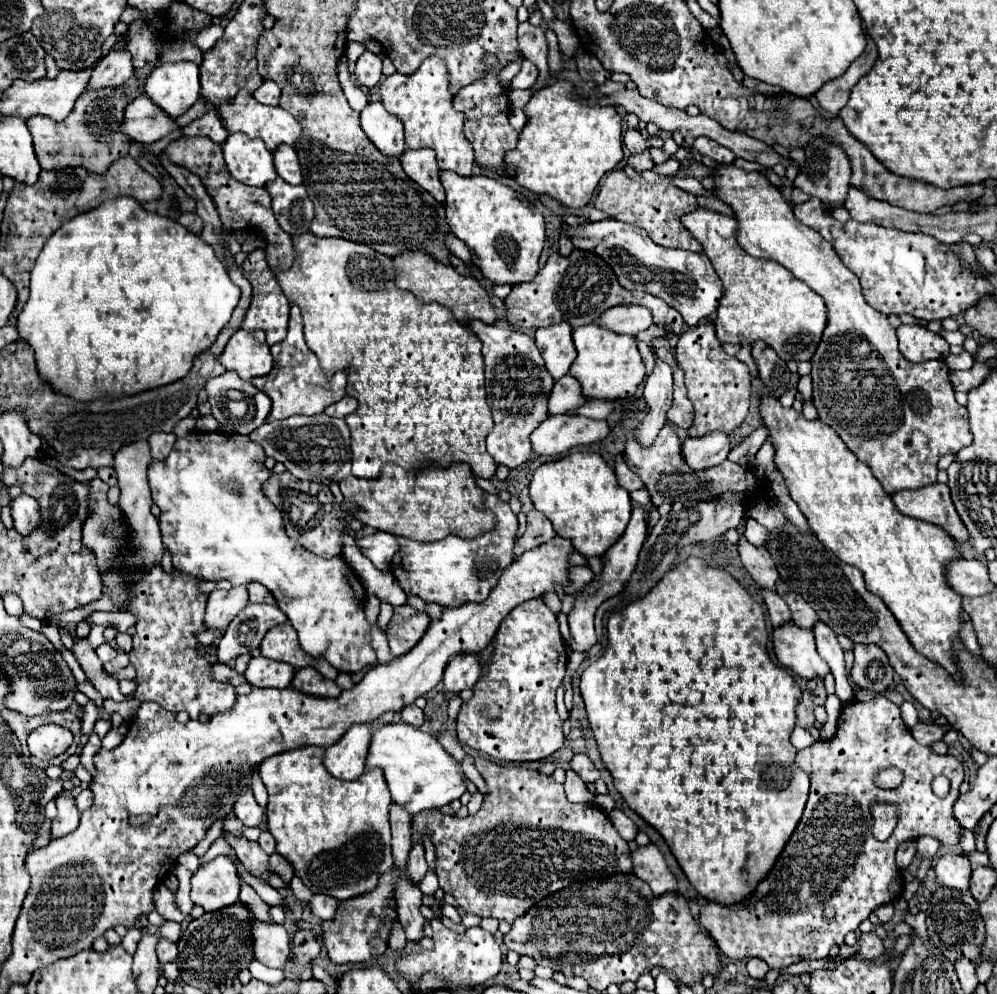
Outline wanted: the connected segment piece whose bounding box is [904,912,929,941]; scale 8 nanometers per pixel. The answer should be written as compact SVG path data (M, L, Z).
M908 912L904 918L904 921L915 929L915 933L919 933L919 937L921 937L923 941L929 941L927 927L925 927L925 913L917 913L917 915L912 915Z

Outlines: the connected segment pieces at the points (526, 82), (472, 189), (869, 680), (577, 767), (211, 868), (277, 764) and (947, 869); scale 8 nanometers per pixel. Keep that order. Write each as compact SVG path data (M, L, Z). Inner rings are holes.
M523 61L523 67L521 67L521 71L517 73L517 77L511 81L511 87L513 89L529 89L533 83L535 83L535 79L537 79L537 67L531 63L531 61Z
M441 171L441 183L447 195L445 213L453 235L469 247L471 259L483 275L497 285L533 281L545 243L545 221L541 211L527 197L515 195L514 190L491 177L463 177L453 171Z
M855 645L855 663L851 669L851 679L871 691L885 691L893 683L895 669L889 669L889 659L879 645Z
M583 753L573 755L573 759L571 759L571 769L577 771L577 775L579 775L585 783L599 779L599 769L597 769L597 767L593 765L593 761L591 761L587 755L583 755Z
M215 857L191 877L191 901L205 911L217 911L239 899L239 877L227 857Z
M307 745L307 747L299 747L293 751L283 751L279 755L267 757L261 765L259 765L259 775L261 781L265 783L267 791L269 791L269 805L267 805L267 827L271 831L271 835L277 841L277 853L281 853L287 861L291 861L291 865L295 867L295 873L303 879L303 883L313 891L313 893L323 893L323 895L331 895L339 901L351 899L351 897L359 897L365 895L369 891L373 891L377 887L379 877L391 869L393 859L391 859L391 833L389 833L389 807L391 807L391 795L389 789L385 785L385 777L381 769L369 769L365 771L359 779L353 781L343 781L333 777L325 765L323 765L323 757L325 757L325 749L323 747L315 747L315 745Z
M947 853L937 859L933 865L933 871L937 875L937 883L941 887L965 891L969 889L969 877L971 877L971 863L967 855L961 853Z

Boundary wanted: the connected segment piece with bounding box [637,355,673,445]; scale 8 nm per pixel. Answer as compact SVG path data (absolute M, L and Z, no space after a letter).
M655 355L655 369L645 379L643 395L649 405L649 413L637 427L637 437L641 437L643 445L649 445L649 441L653 441L653 437L657 437L657 429L661 429L661 425L665 425L665 419L667 419L665 415L673 401L671 367L665 361L661 361L657 355Z

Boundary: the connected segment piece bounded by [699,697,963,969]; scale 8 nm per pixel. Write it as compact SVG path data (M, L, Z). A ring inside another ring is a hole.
M875 697L867 703L855 701L847 705L841 711L837 735L829 741L817 741L811 747L801 749L795 761L811 777L809 801L799 825L777 857L773 869L757 885L755 893L751 893L741 903L729 907L709 901L701 907L701 925L731 961L759 957L771 969L781 969L803 959L825 959L831 947L843 945L845 935L855 931L859 923L865 921L877 907L893 903L901 895L903 881L895 865L895 851L901 841L915 841L925 835L935 837L941 845L959 845L961 841L963 829L953 815L953 805L959 797L959 785L963 783L963 765L953 755L937 755L931 747L919 745L905 727L899 707L887 697ZM889 767L897 767L903 773L903 783L895 789L881 789L873 779L879 771ZM937 775L945 775L951 781L951 791L943 799L935 797L931 791L931 781ZM875 801L895 805L899 815L893 835L883 843L873 837L871 805ZM825 907L835 909L833 919L823 915Z

